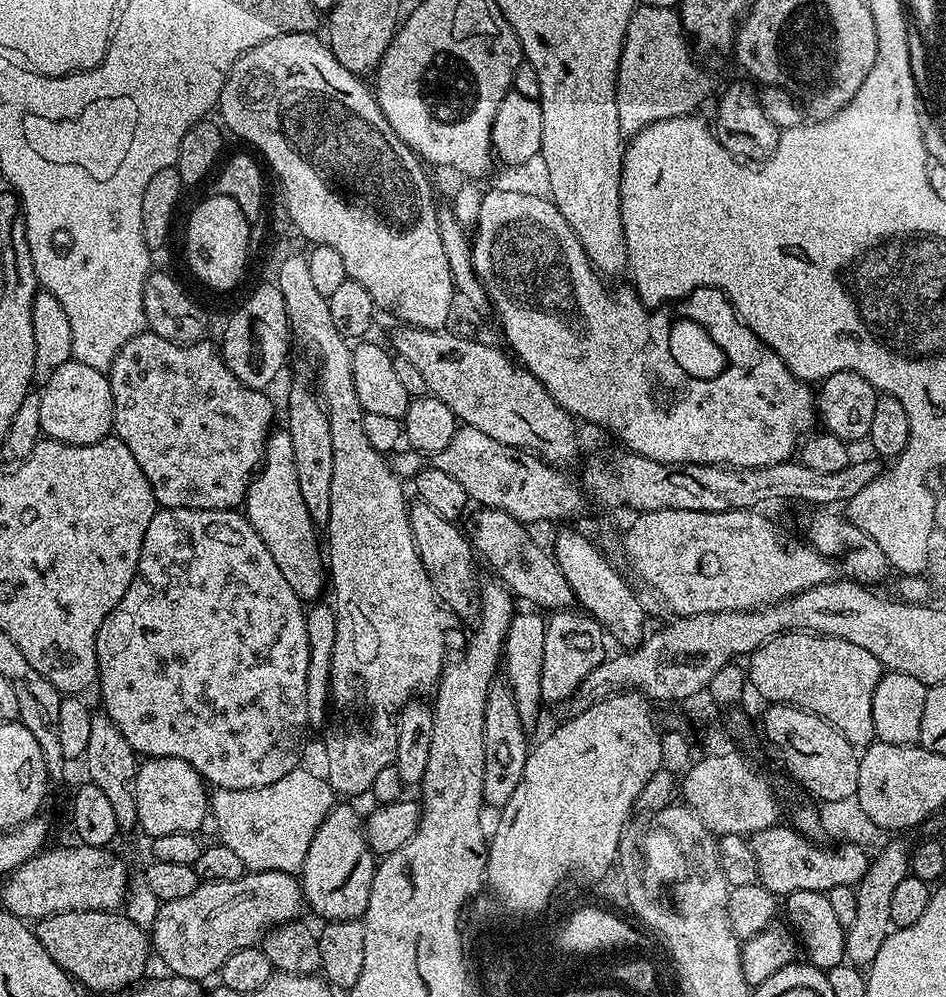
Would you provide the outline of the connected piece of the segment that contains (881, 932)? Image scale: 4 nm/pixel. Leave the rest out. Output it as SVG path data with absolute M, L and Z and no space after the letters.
M892 838L888 845L877 856L873 855L868 863L866 874L855 885L858 898L858 910L854 914L854 922L845 931L845 957L857 966L871 965L872 960L882 950L882 942L886 942L888 933L893 931L890 922L890 894L902 878L910 875L908 870L909 845L903 844L900 838Z

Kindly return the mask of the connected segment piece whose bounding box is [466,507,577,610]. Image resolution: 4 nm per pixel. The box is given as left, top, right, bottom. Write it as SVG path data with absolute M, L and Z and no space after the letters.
M477 507L475 511L467 517L468 528L466 524L466 535L473 553L479 559L481 556L500 575L497 576L499 583L503 584L517 601L529 600L532 603L529 605L540 610L568 610L577 603L574 590L570 590L570 582L566 582L566 574L562 574L556 564L555 555L549 549L547 552L528 533L531 531L525 525L497 508Z

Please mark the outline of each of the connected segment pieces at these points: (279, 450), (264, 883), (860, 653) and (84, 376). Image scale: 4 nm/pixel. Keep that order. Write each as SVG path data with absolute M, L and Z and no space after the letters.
M276 430L268 437L264 448L264 463L252 477L248 493L244 495L242 511L248 517L250 526L258 530L258 538L266 542L270 558L282 570L282 578L290 582L290 590L298 594L301 601L316 600L326 592L326 556L322 551L322 540L316 537L318 526L302 502L298 490L298 474L294 471L294 446L286 430Z
M249 871L242 878L238 878L234 882L201 882L194 890L194 894L186 894L186 898L174 898L174 902L163 902L160 905L158 914L154 918L150 929L150 944L160 955L160 960L165 964L167 971L174 976L182 978L190 978L191 980L207 981L207 976L215 977L220 971L222 962L226 962L226 958L230 958L230 954L234 954L234 950L242 950L243 948L257 947L264 939L264 933L269 928L277 924L290 924L297 919L296 916L300 912L300 904L302 908L302 885L295 875L291 872L251 872Z
M784 632L781 636L775 636L772 640L767 640L762 647L756 648L750 653L746 660L746 671L751 691L756 691L762 699L768 700L767 703L769 705L793 704L795 708L801 708L815 716L821 716L826 723L837 728L846 738L846 742L850 742L853 748L857 750L867 748L869 744L876 740L874 718L872 717L872 699L874 698L874 690L878 686L882 675L882 666L878 662L878 658L874 658L874 654L870 654L870 650L862 650L862 646L854 646L854 642L846 642L842 638L818 636L814 632Z
M70 359L50 374L41 392L44 393L40 396L40 428L47 439L61 440L64 444L93 444L113 431L112 391L108 377L101 369Z

